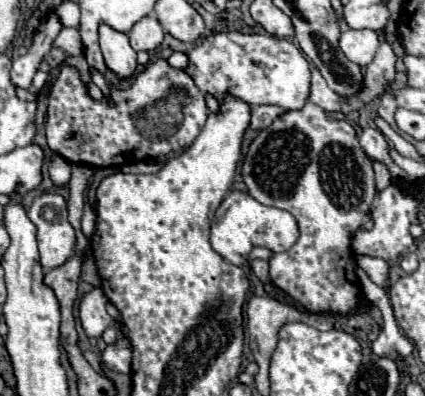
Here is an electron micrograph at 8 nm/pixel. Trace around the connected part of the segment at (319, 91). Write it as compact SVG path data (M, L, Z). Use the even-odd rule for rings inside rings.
M312 69L312 87L310 87L310 101L322 107L328 113L340 111L340 97L326 85L322 75L318 75L316 69Z

